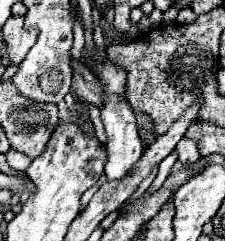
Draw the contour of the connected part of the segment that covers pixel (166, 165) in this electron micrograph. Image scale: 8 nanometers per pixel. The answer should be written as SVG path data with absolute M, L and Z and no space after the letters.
M173 150L160 164L158 167L158 173L153 180L150 187L144 193L145 197L157 191L161 185L164 183L165 179L169 176L172 171L173 163L178 159L178 153L176 150Z

